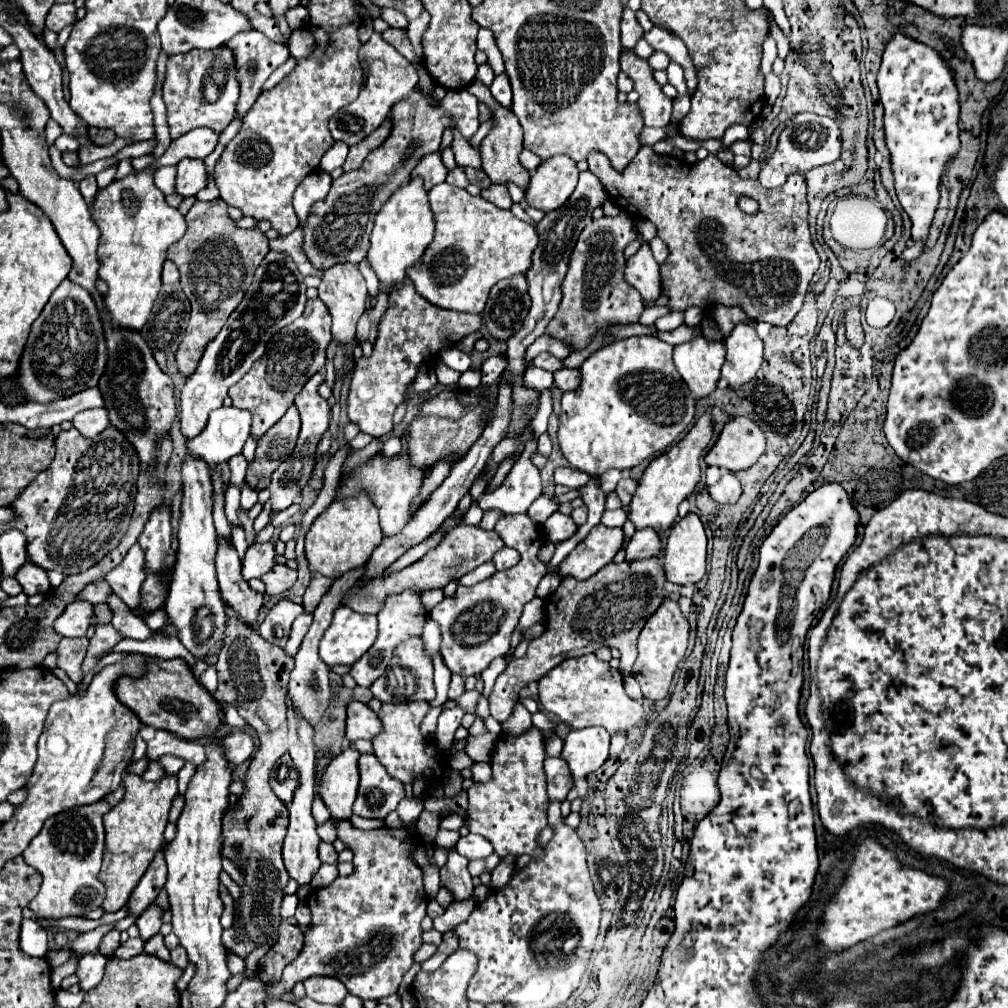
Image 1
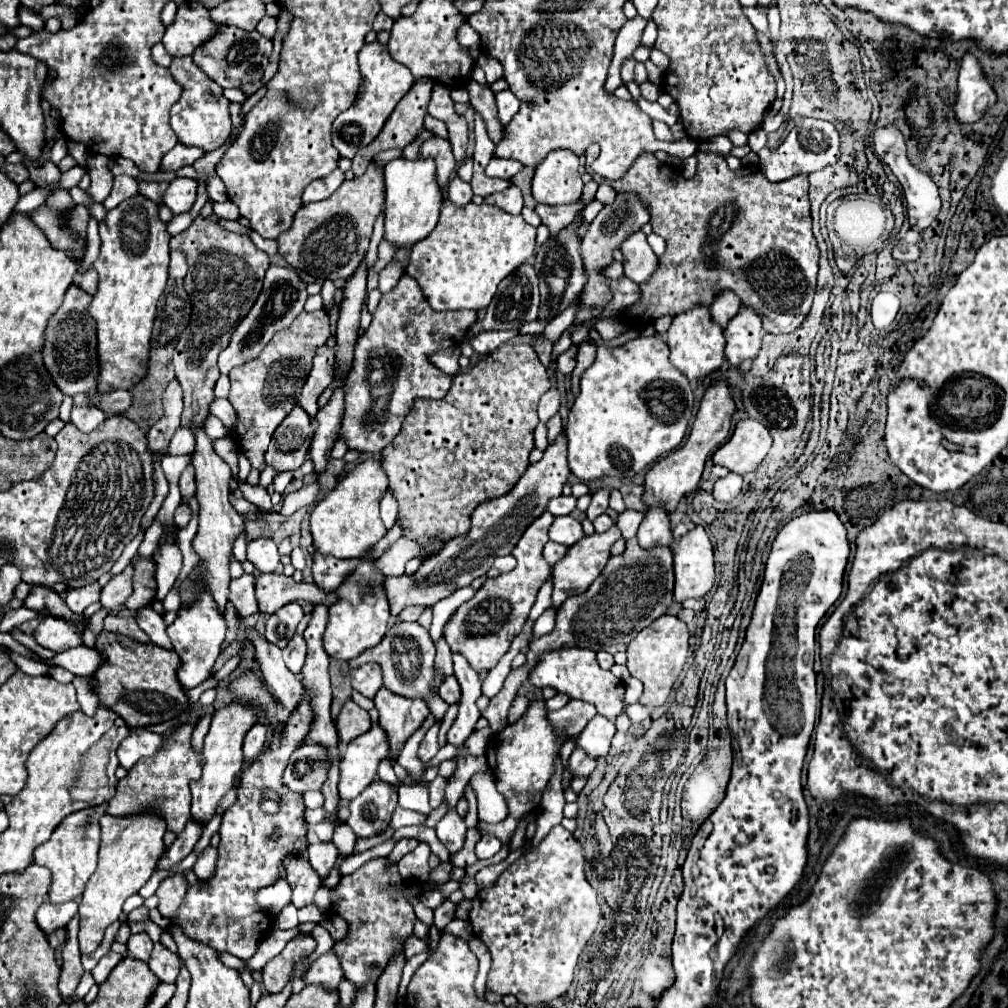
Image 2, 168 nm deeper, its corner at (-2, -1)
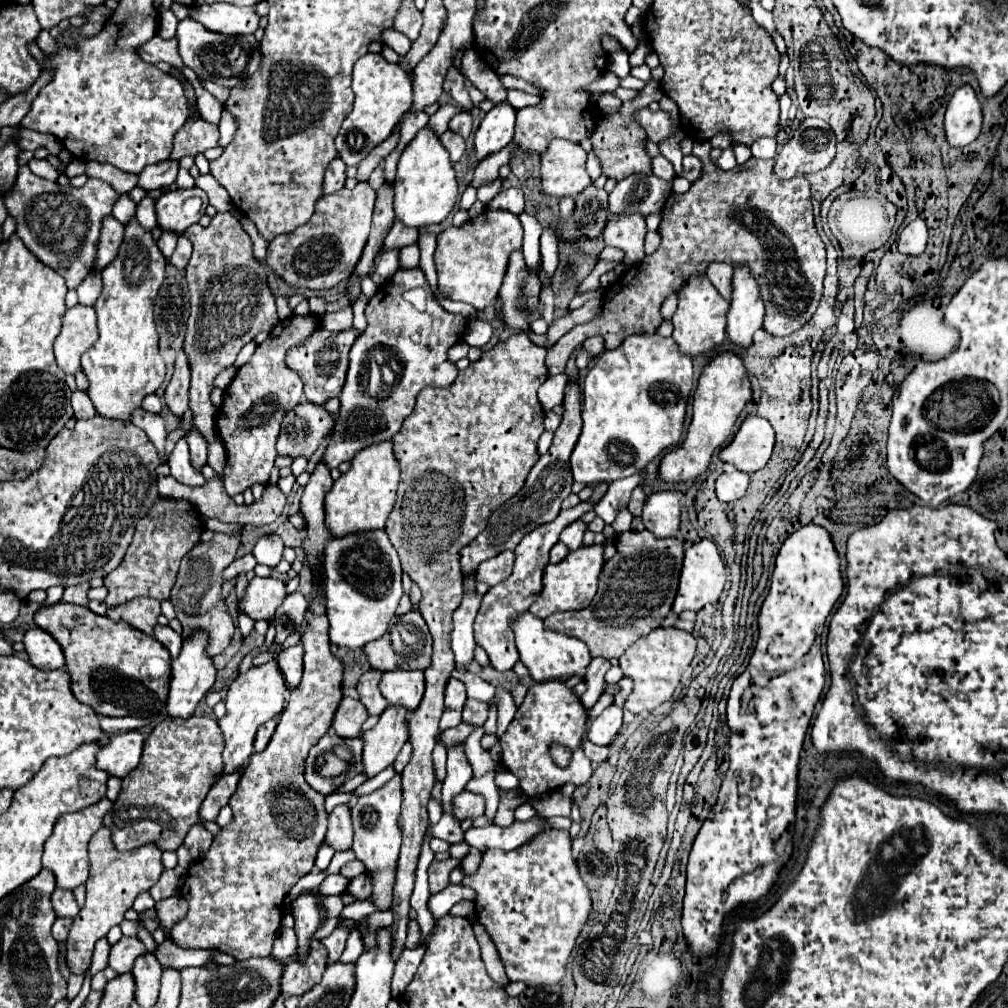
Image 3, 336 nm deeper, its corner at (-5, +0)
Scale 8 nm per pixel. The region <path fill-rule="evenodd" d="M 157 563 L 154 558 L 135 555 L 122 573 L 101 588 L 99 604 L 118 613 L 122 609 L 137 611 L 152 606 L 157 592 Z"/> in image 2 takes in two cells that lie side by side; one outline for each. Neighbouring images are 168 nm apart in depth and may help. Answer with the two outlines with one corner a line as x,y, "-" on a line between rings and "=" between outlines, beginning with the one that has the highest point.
136,554
130,564
133,567
133,592
123,603
123,606
125,609
137,611
143,609
143,606
152,606
152,602
155,601
157,563
154,558
146,558
=
129,564
122,573
115,576
105,587
101,588
99,604
110,609
111,613
118,613
125,609
123,603
133,592
132,587
133,567

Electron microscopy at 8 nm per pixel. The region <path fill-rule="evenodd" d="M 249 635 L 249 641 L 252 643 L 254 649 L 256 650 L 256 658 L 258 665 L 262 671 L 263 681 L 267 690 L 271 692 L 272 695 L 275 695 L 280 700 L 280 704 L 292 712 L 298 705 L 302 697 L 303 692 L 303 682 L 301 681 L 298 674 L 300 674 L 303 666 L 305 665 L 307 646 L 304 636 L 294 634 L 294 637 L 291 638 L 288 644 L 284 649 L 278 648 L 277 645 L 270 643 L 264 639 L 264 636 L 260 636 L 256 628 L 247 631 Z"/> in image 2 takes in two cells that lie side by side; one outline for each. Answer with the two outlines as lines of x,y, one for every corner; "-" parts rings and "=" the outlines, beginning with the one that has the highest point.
256,628
247,631
249,641
256,650
258,665
262,671
267,690
280,700
280,704
292,712
302,697
303,682
297,674
291,673
283,659
283,650
260,636
=
294,634
294,637
283,649
283,659
291,673
300,674
305,665
306,654
307,646
304,636

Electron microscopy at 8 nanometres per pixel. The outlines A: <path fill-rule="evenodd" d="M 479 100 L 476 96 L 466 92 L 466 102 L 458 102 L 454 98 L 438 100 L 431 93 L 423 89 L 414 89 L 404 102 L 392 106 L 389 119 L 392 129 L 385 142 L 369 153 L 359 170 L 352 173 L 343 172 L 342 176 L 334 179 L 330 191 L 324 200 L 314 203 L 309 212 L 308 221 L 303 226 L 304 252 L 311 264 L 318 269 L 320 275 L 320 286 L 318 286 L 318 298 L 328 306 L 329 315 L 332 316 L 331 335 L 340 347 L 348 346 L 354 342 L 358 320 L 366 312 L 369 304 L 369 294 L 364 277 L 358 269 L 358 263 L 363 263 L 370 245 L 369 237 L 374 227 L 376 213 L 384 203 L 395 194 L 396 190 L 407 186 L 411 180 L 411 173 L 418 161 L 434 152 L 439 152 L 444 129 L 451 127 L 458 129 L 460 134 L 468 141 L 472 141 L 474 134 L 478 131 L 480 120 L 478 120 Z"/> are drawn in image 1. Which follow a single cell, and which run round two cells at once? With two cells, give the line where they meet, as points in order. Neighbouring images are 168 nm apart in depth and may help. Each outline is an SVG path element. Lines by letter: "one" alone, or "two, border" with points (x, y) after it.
A: two, border (357, 265), (350, 262), (339, 262), (318, 270)

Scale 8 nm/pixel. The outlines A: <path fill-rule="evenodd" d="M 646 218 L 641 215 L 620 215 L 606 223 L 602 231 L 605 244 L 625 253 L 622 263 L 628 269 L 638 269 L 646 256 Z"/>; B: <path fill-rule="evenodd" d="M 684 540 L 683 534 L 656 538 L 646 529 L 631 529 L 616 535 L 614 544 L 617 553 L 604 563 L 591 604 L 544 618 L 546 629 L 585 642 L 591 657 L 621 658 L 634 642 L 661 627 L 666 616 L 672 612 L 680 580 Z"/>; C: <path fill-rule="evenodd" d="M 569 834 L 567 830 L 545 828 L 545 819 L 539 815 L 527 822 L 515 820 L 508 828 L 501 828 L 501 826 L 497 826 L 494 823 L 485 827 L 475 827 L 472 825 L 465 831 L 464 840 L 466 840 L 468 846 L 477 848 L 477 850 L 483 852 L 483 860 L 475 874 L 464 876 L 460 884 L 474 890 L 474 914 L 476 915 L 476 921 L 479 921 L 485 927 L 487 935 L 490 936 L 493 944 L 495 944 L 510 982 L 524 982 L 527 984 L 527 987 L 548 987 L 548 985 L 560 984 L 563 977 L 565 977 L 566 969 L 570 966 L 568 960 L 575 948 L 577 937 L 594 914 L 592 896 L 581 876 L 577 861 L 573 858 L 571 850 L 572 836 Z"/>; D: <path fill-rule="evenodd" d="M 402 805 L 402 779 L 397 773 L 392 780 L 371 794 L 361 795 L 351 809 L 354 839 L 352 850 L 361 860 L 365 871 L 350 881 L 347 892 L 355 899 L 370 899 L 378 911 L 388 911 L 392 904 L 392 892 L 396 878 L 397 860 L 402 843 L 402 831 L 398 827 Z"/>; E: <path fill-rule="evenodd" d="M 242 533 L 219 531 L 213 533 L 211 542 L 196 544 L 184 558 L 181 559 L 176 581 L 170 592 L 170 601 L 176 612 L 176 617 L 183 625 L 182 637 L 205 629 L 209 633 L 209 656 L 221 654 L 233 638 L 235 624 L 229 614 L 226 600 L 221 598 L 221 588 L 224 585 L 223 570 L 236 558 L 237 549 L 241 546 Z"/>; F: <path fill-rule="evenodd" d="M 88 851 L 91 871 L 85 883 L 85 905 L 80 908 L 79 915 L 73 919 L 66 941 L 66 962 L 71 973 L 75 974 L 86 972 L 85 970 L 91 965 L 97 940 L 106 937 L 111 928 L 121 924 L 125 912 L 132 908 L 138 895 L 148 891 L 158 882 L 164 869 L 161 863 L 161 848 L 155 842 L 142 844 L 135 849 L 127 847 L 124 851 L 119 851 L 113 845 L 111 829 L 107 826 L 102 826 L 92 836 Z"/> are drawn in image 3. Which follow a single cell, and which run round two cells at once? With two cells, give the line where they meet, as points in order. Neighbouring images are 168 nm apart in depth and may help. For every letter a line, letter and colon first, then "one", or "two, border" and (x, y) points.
A: one
B: one
C: two, border (545, 829), (512, 849), (494, 849), (483, 852)
D: two, border (365, 871), (372, 883), (370, 898)
E: one
F: one

